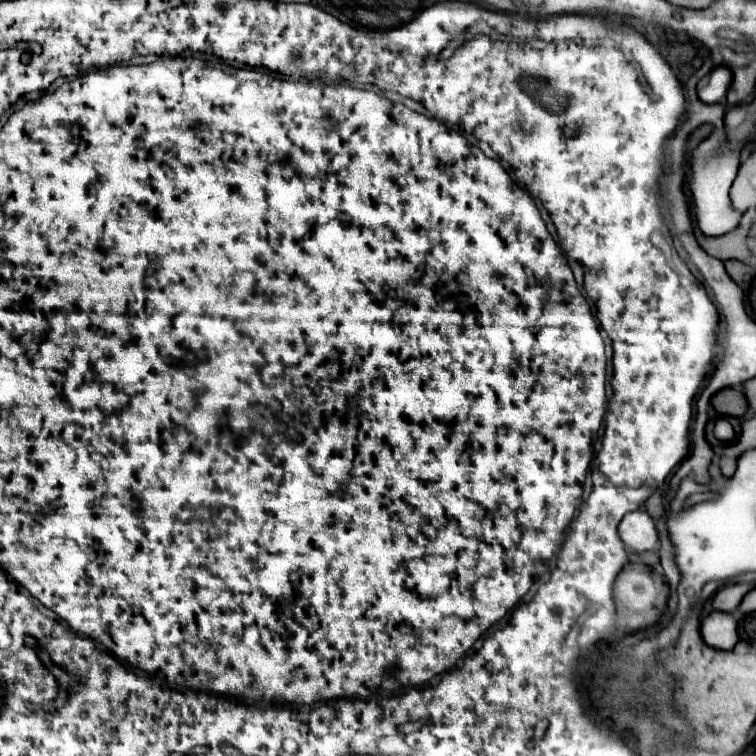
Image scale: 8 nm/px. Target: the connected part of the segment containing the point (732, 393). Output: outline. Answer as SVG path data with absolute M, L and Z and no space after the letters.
M727 388L727 390L717 392L713 396L711 404L721 416L733 416L733 418L741 418L749 408L745 394L735 388Z

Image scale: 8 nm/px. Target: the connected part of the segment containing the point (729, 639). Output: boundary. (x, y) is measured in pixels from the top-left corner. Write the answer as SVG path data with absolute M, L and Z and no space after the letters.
M711 612L701 626L701 634L705 644L719 650L733 650L739 640L737 634L737 618L727 612Z

